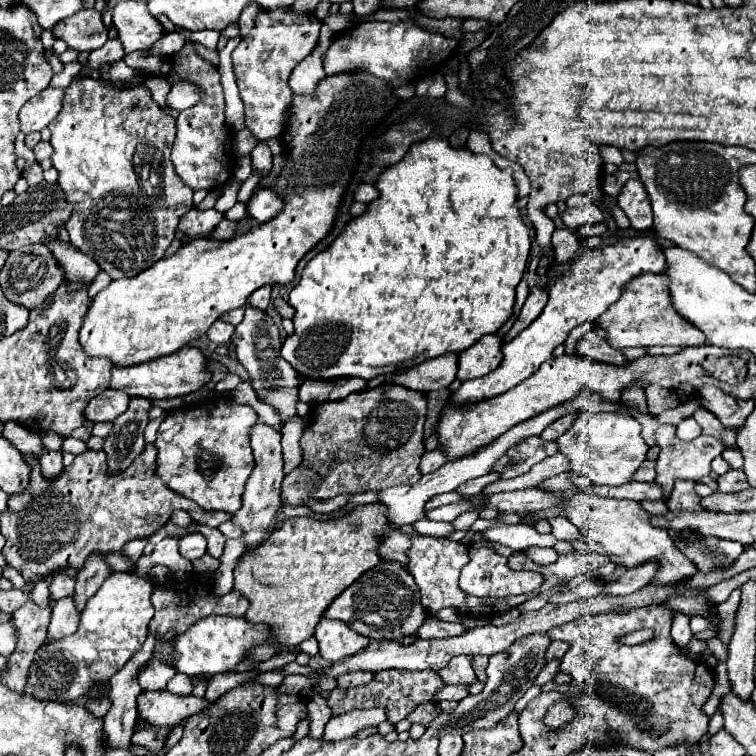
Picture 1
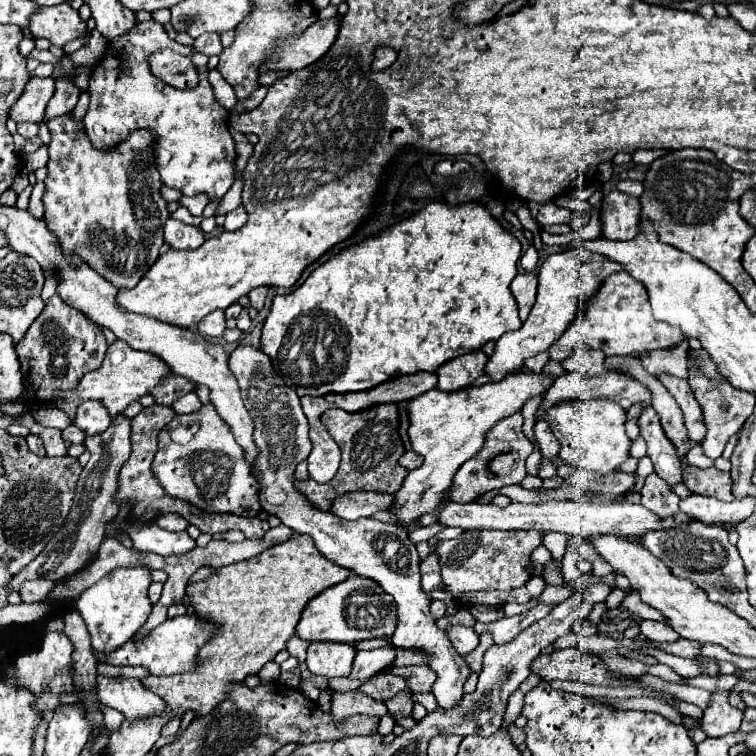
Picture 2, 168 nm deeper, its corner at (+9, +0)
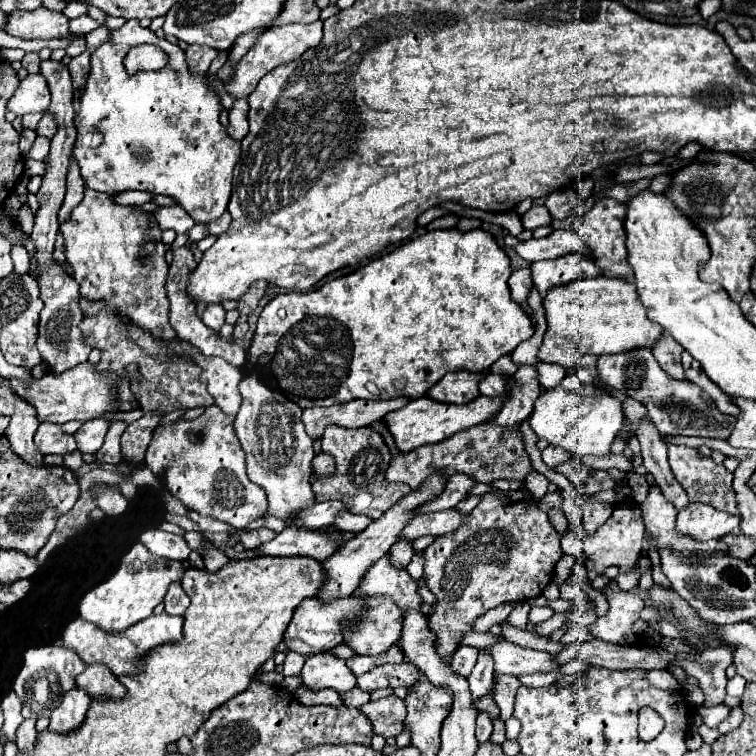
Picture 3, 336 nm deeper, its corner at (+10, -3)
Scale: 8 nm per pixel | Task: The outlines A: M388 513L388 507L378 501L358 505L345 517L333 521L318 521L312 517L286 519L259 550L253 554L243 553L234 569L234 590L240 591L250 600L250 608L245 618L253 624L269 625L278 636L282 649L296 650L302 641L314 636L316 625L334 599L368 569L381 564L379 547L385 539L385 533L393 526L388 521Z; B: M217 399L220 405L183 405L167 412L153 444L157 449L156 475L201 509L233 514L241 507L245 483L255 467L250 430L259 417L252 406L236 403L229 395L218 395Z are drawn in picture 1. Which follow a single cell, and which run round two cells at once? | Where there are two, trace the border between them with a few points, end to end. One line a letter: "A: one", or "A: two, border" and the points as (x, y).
A: one
B: one

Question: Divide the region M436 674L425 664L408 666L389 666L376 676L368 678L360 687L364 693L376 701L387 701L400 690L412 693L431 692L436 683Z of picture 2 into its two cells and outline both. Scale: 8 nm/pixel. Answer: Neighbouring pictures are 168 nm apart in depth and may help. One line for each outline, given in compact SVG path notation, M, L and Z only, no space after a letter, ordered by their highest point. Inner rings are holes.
M425 664L408 666L389 666L382 669L384 673L392 673L402 678L412 693L431 692L431 688L436 683L436 674Z
M379 672L376 676L368 678L365 684L360 687L364 693L373 697L376 701L387 701L400 690L407 691L406 682L392 673Z

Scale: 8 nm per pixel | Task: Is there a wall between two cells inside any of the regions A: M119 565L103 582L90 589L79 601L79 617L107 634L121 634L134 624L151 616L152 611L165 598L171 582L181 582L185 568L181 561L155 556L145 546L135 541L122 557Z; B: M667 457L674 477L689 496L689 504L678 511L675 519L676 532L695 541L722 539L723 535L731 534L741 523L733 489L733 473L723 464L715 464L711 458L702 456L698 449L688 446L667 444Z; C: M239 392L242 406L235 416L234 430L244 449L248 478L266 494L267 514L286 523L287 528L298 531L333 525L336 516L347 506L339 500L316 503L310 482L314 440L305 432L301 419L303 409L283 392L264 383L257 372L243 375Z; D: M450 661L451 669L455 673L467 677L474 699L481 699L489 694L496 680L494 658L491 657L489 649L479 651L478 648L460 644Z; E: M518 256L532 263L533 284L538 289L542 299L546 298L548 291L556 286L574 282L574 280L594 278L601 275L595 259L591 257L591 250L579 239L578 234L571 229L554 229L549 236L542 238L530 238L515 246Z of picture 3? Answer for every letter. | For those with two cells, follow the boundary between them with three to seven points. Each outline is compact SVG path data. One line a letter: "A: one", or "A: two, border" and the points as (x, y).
A: one
B: two, border (689, 503), (703, 502), (715, 509), (738, 515)
C: two, border (315, 503), (297, 515), (297, 519), (307, 528)
D: two, border (479, 651), (474, 664), (468, 677)
E: two, border (590, 257), (574, 251), (557, 257), (531, 262)

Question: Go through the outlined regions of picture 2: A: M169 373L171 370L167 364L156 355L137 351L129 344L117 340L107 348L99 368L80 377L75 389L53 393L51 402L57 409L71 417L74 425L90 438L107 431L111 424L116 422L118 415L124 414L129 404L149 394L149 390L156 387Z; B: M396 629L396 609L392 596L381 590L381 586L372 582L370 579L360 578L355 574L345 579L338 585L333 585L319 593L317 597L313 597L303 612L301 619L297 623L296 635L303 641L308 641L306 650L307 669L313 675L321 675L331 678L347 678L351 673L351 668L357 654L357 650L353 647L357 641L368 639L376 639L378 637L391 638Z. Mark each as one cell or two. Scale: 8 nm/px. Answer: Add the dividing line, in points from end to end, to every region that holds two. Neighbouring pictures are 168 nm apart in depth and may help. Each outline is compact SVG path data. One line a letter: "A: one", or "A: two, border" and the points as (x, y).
A: two, border (73, 420), (77, 407), (83, 401), (93, 399), (101, 405), (113, 422)
B: two, border (308, 642), (329, 641), (352, 644)

